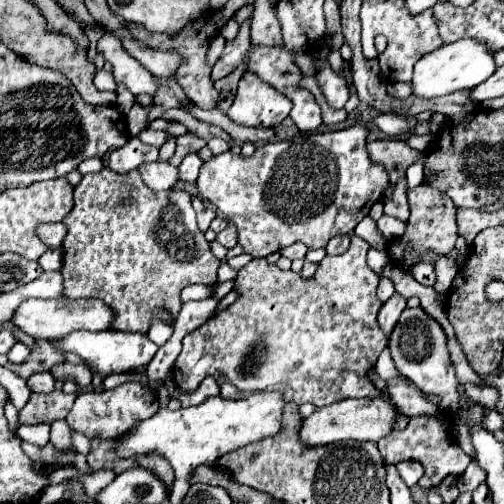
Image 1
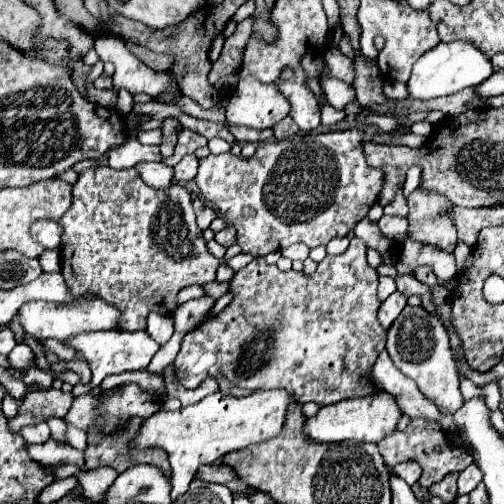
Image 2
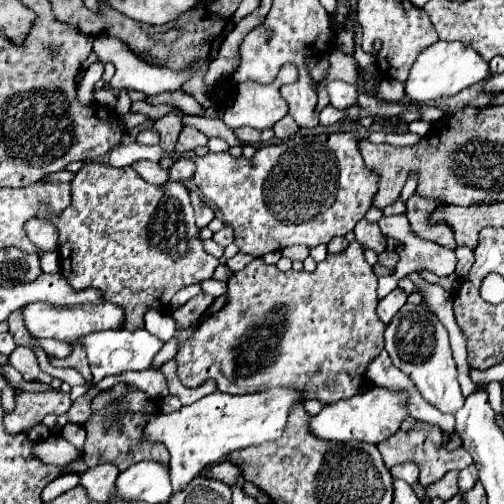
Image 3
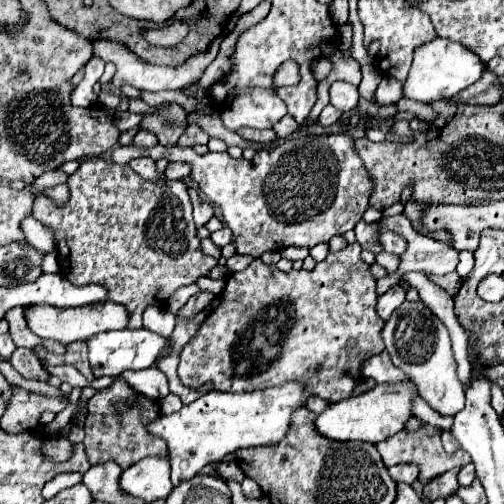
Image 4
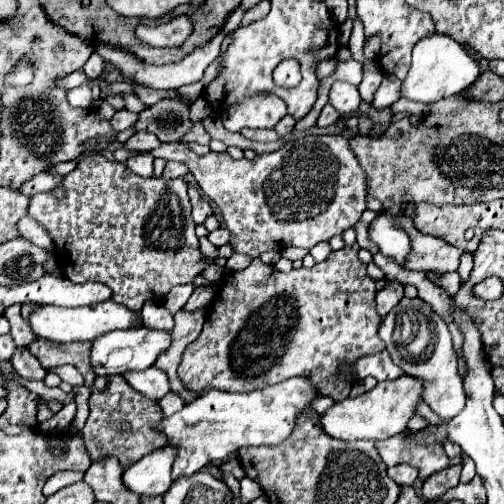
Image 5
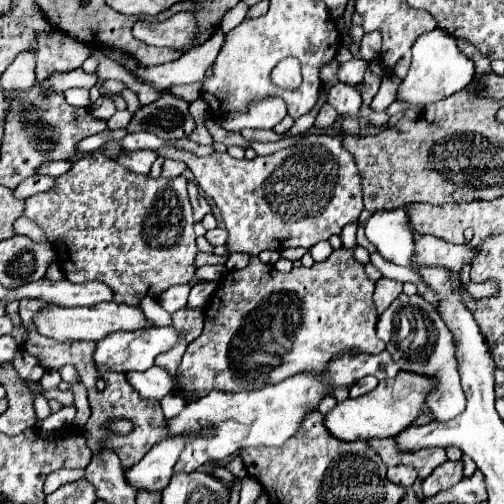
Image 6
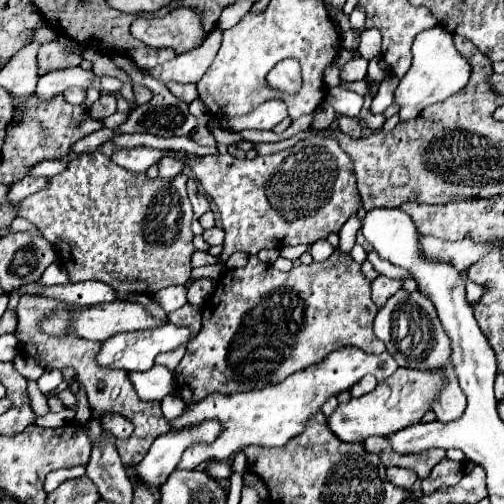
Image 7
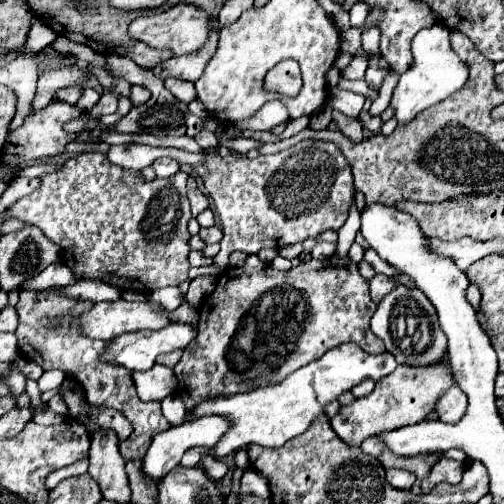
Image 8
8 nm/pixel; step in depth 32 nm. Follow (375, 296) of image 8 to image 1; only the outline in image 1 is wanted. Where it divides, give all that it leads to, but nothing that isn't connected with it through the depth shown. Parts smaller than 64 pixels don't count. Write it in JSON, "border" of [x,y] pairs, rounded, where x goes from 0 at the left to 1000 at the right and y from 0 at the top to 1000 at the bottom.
{"border":[[[782,583],[770,599],[762,599],[754,623],[750,623],[750,643],[766,667],[778,663],[778,651],[786,647],[786,635],[794,631],[794,619],[806,611],[806,591],[794,583]]]}

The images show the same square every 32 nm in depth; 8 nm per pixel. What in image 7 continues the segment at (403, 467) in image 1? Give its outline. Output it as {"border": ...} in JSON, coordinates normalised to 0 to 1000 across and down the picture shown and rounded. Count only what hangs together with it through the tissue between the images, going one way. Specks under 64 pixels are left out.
{"border":[[[770,929],[770,952],[786,964],[798,964],[798,968],[813,972],[821,952],[825,952],[825,937],[817,937],[810,929]]]}

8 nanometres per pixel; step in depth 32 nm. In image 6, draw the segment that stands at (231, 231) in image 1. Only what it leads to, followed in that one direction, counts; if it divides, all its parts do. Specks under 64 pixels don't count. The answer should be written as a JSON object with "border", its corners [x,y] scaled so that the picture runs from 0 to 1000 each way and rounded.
{"border":[[[425,452],[417,460],[409,460],[409,476],[421,484],[421,488],[440,488],[448,484],[452,476],[452,460],[444,452]]]}

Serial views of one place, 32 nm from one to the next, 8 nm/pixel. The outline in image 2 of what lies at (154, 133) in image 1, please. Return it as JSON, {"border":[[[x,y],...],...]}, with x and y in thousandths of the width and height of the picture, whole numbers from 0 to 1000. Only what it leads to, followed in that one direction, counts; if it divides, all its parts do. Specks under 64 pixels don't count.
{"border":[[[315,256],[298,258],[298,262],[278,258],[270,274],[274,274],[282,286],[315,290],[321,284],[321,262]]]}

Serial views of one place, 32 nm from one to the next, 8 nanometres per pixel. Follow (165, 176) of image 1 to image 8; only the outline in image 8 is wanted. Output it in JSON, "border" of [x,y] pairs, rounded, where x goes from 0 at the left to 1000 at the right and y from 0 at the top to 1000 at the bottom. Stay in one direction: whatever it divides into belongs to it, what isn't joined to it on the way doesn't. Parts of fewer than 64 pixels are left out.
{"border":[[[262,286],[262,290],[222,290],[214,298],[214,313],[230,329],[278,341],[290,329],[298,329],[306,317],[333,310],[333,302],[337,302],[337,294],[302,294],[302,290]]]}

